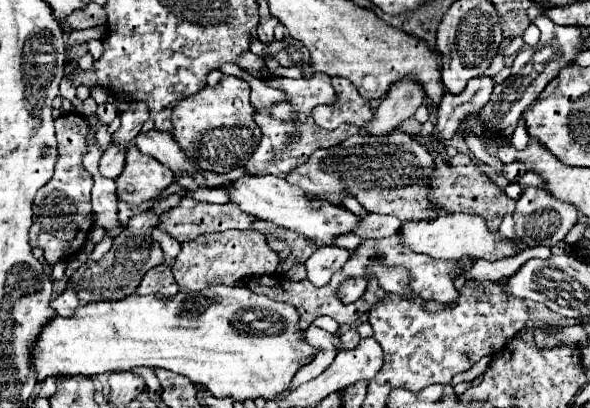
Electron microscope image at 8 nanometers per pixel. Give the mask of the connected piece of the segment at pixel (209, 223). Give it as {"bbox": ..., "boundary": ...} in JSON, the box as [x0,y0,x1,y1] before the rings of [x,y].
{"bbox":[159,191,257,237],"boundary":[[[185,191],[181,203],[161,215],[159,229],[167,231],[171,237],[197,237],[199,233],[215,233],[225,229],[251,229],[257,219],[237,209],[235,203],[213,205],[203,203]]]}

